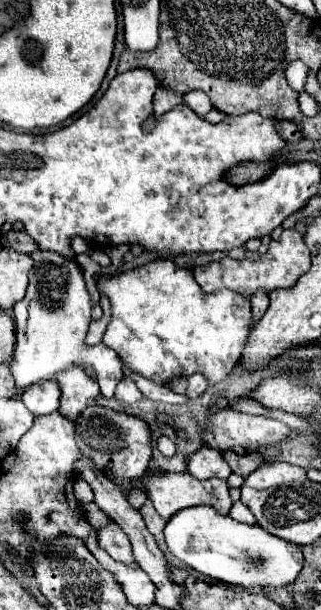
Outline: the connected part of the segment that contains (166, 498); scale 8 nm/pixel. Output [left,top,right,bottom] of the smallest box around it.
[132,471,232,521]

